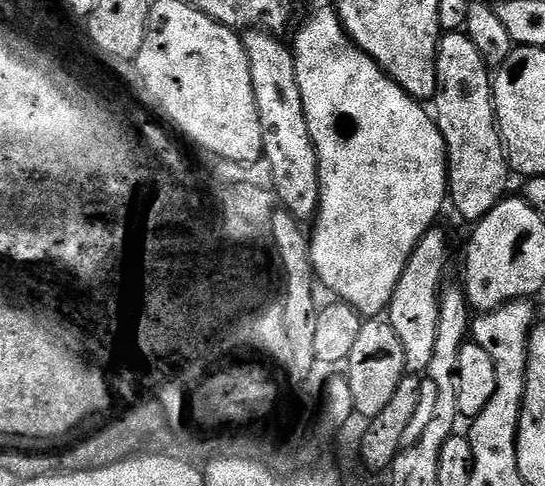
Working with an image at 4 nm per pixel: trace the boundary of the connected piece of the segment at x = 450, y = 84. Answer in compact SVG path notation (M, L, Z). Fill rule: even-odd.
M465 31L447 32L438 41L436 58L438 75L438 95L436 105L436 123L446 143L446 167L448 169L448 200L454 208L469 222L485 218L490 211L507 195L512 169L506 161L506 149L502 147L502 136L498 133L498 121L494 119L494 89L492 72L485 58L476 50Z

